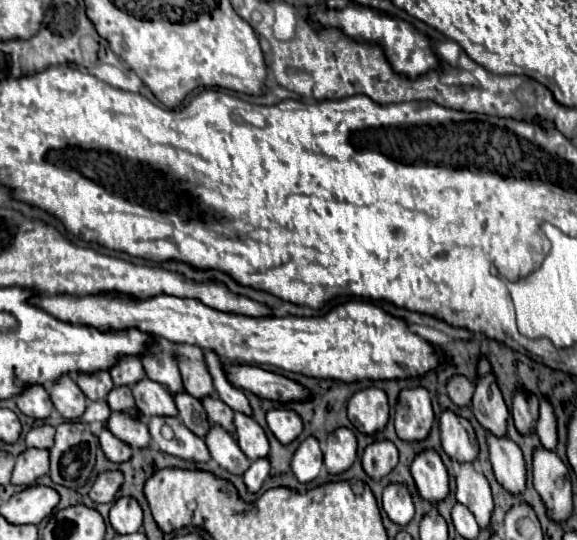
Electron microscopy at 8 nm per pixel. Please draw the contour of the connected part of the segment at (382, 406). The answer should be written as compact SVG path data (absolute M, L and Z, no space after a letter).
M368 387L356 391L348 399L348 419L362 433L376 433L384 429L388 421L388 399L378 387Z

